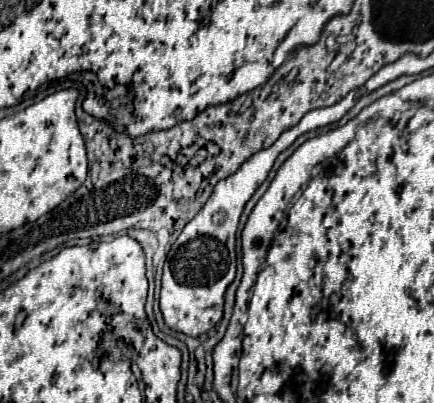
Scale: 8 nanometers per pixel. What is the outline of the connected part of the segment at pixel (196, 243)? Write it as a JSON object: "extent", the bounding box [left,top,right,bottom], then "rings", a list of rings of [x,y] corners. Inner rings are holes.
{"extent":[160,92,354,336],"rings":[[[350,92],[334,106],[316,108],[308,112],[294,128],[282,132],[282,136],[270,148],[252,154],[232,176],[216,184],[204,208],[184,226],[184,230],[174,240],[168,252],[160,290],[160,310],[168,328],[188,336],[200,336],[220,322],[224,306],[224,290],[234,280],[236,274],[236,228],[246,202],[256,192],[256,188],[268,178],[272,164],[282,150],[286,150],[300,134],[338,122],[352,106],[354,96]]]}

